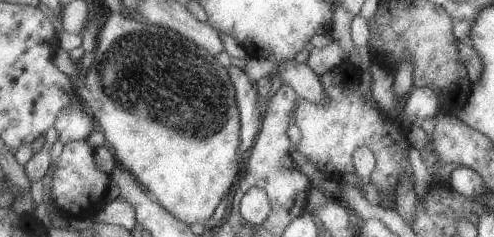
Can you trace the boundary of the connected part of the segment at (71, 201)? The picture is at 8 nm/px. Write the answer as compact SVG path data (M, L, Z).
M79 140L67 144L58 160L52 192L47 196L53 205L67 218L96 218L98 212L108 202L112 174L101 170L97 164L97 149L92 140Z

